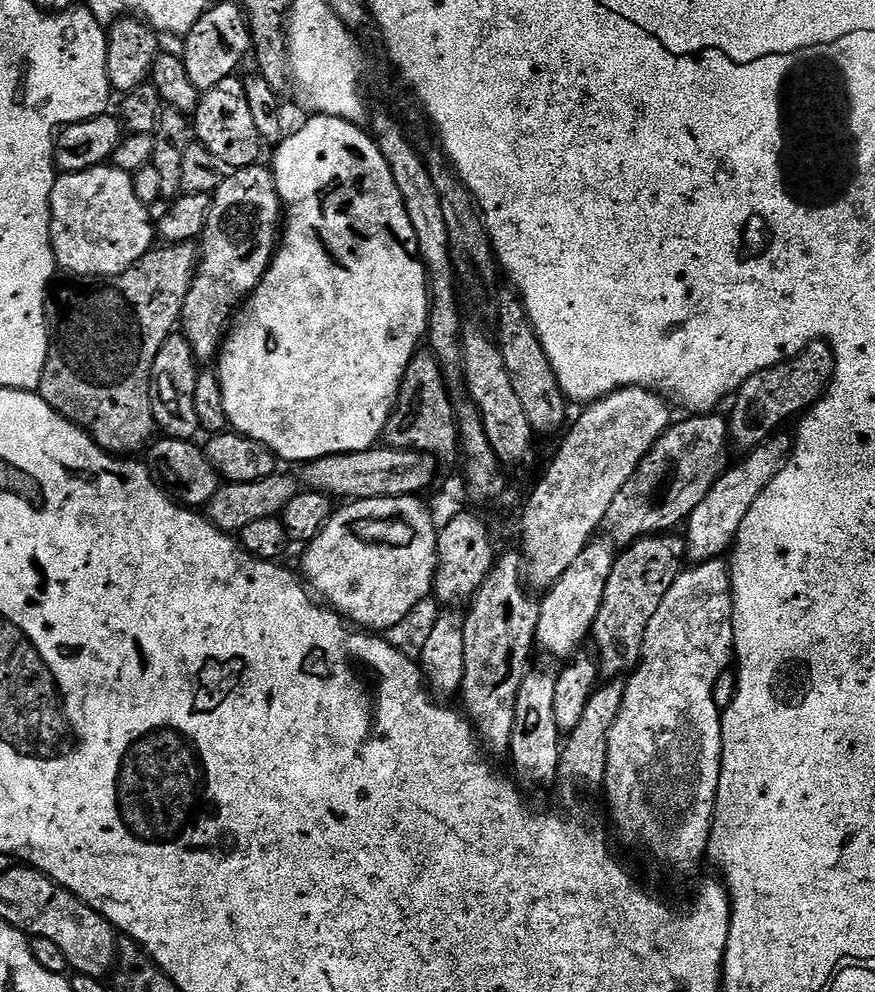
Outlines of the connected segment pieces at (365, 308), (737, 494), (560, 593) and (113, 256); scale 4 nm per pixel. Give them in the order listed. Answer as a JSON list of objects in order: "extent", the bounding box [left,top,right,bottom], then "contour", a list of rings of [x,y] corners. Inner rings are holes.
[{"extent":[218,114,428,462],"contour":[[[316,114],[308,118],[293,136],[285,135],[275,147],[276,157],[270,161],[270,167],[276,177],[276,189],[282,205],[282,243],[277,247],[262,282],[236,312],[218,355],[222,402],[225,403],[229,425],[240,435],[264,444],[281,461],[307,462],[343,452],[367,452],[377,447],[396,408],[404,375],[408,373],[412,357],[417,355],[419,348],[416,347],[422,344],[428,331],[428,265],[418,250],[418,234],[414,234],[414,226],[410,226],[402,194],[398,194],[398,186],[394,186],[394,174],[390,174],[390,166],[386,166],[382,150],[375,139],[362,129],[360,124],[352,124],[342,118]]]},{"extent":[686,435,793,565],"contour":[[[784,435],[773,436],[765,444],[751,449],[745,455],[748,456],[745,460],[738,461],[736,465],[733,463],[714,482],[710,494],[706,494],[706,498],[702,498],[698,506],[694,506],[686,521],[686,556],[693,565],[721,559],[735,545],[742,518],[750,514],[750,506],[758,502],[758,494],[762,494],[766,486],[770,486],[792,451],[793,437]]]},{"extent":[536,542,617,662],"contour":[[[608,542],[586,545],[582,554],[574,558],[574,563],[566,566],[566,574],[562,574],[562,578],[558,578],[558,582],[554,582],[543,593],[544,600],[539,601],[540,618],[536,631],[539,651],[549,652],[550,655],[557,656],[560,662],[564,662],[583,649],[580,647],[583,646],[584,639],[587,641],[591,637],[592,627],[598,618],[602,594],[606,594],[606,581],[610,578],[610,570],[617,555],[617,549]]]},{"extent":[50,166,154,278],"contour":[[[101,166],[91,168],[85,172],[65,172],[57,175],[54,182],[54,190],[50,194],[50,210],[52,211],[52,249],[56,255],[57,265],[61,269],[64,268],[76,278],[111,278],[113,276],[121,276],[126,270],[133,268],[136,263],[144,256],[148,255],[154,247],[154,220],[148,217],[149,209],[138,198],[138,194],[134,192],[134,182],[132,181],[133,173],[124,172],[115,166]]]}]

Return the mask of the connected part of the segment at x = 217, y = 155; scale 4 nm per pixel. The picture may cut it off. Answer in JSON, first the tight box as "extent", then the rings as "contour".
{"extent":[194,75,264,169],"contour":[[[239,75],[222,78],[218,86],[201,95],[200,105],[194,113],[194,136],[225,169],[249,168],[251,164],[261,161],[264,143],[258,134],[250,111],[250,101],[246,98],[244,82]]]}

